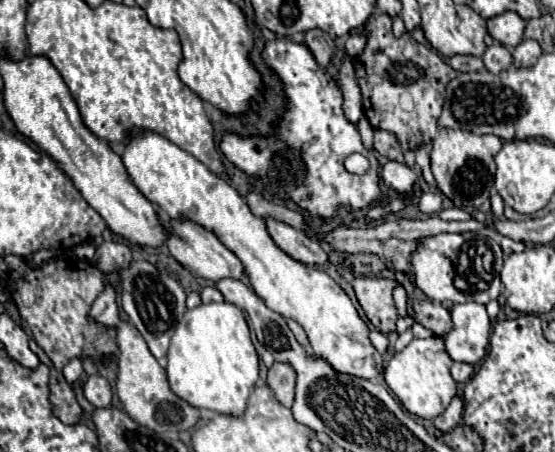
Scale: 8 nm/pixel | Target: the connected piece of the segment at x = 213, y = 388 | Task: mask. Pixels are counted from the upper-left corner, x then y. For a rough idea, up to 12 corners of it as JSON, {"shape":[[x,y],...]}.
{"shape":[[187,309],[167,359],[171,391],[241,415],[259,379],[243,311]]}

